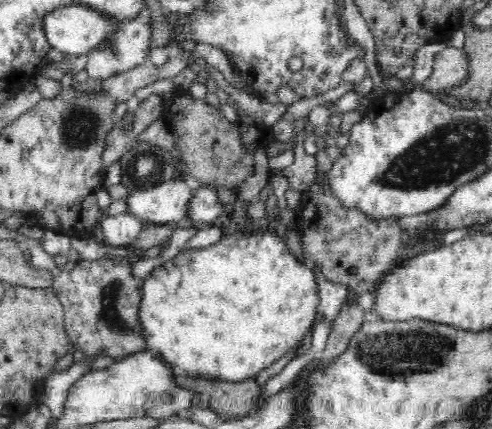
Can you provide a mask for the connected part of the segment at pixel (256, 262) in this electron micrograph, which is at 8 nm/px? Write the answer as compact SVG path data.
M263 228L225 234L206 247L179 252L155 267L142 282L143 300L139 314L148 338L146 349L160 352L171 367L191 371L203 378L230 382L254 378L301 345L316 326L319 314L315 268L311 263L303 264L281 236Z

